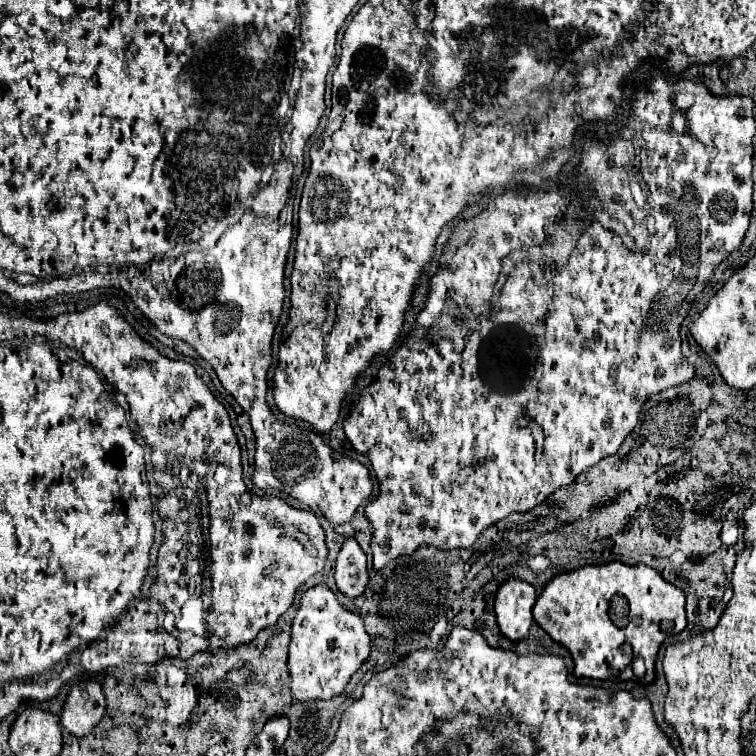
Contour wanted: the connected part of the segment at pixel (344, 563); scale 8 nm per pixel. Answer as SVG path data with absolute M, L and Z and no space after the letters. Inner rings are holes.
M348 538L342 544L342 550L336 560L336 586L348 598L358 598L364 594L368 584L368 570L366 570L366 554L358 546L354 538Z

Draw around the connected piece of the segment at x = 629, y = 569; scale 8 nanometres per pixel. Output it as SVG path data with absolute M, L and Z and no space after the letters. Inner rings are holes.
M610 562L604 566L584 566L558 574L544 586L534 606L534 620L554 642L560 642L572 654L574 676L614 682L634 680L632 662L628 662L626 652L622 652L622 646L630 646L632 660L640 656L646 664L646 676L640 684L650 684L656 676L654 662L662 642L686 628L684 592L646 564L628 566ZM616 594L622 594L630 606L630 622L624 628L618 628L608 614L610 600Z

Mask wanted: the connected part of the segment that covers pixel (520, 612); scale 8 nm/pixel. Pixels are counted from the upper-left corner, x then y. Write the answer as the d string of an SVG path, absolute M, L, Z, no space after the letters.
M514 578L500 586L496 600L494 600L494 612L500 626L500 632L512 640L524 640L528 638L530 626L532 626L532 606L536 602L536 592L530 584Z

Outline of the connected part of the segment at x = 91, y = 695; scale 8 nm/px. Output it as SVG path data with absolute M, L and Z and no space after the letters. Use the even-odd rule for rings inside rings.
M80 680L72 684L64 702L60 722L70 734L86 736L94 730L106 712L106 698L96 680Z

